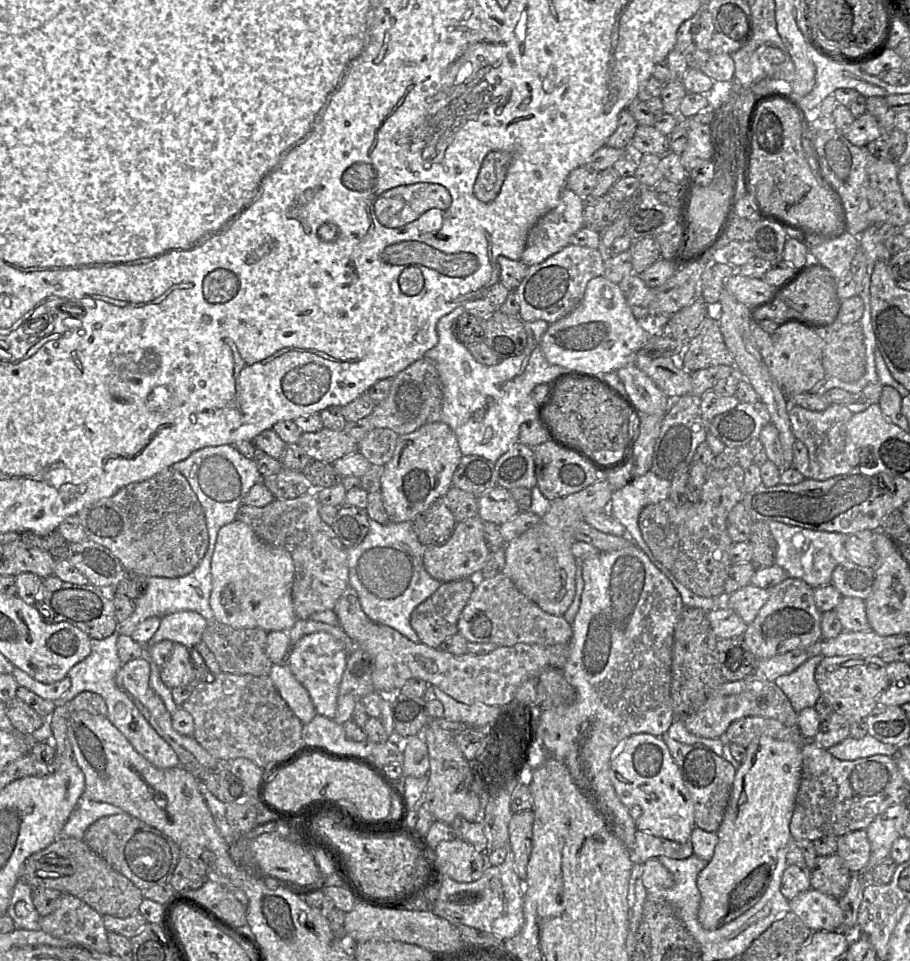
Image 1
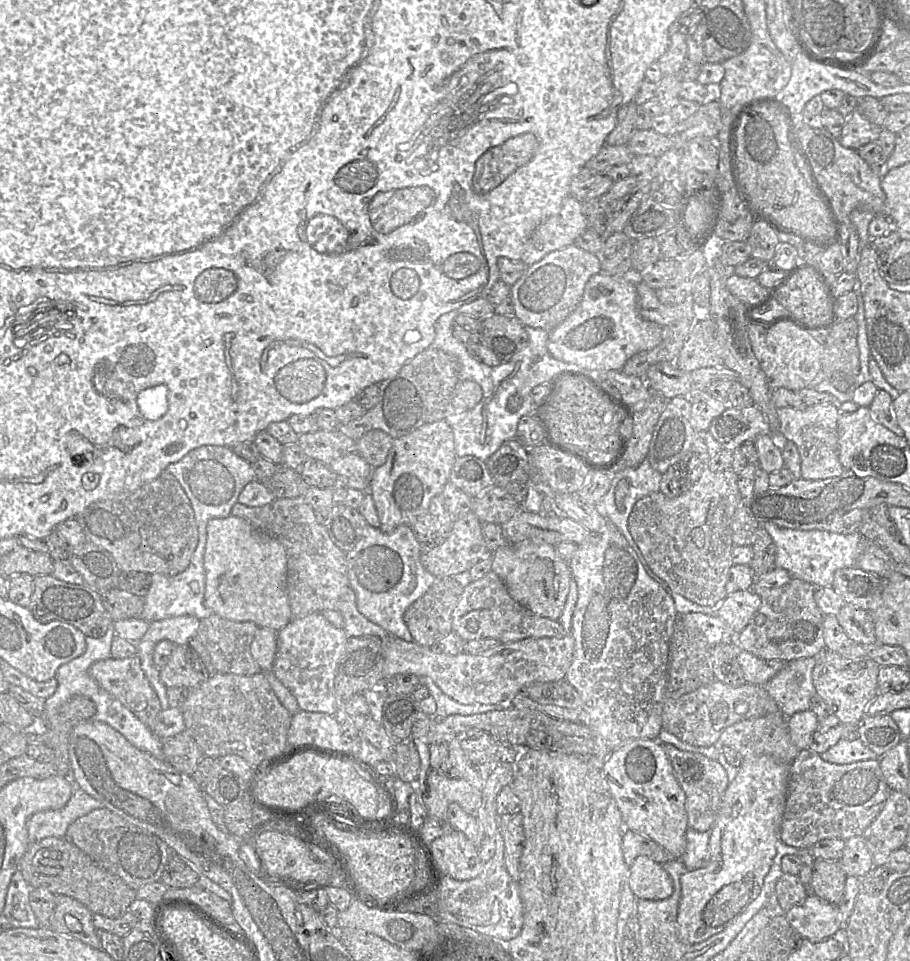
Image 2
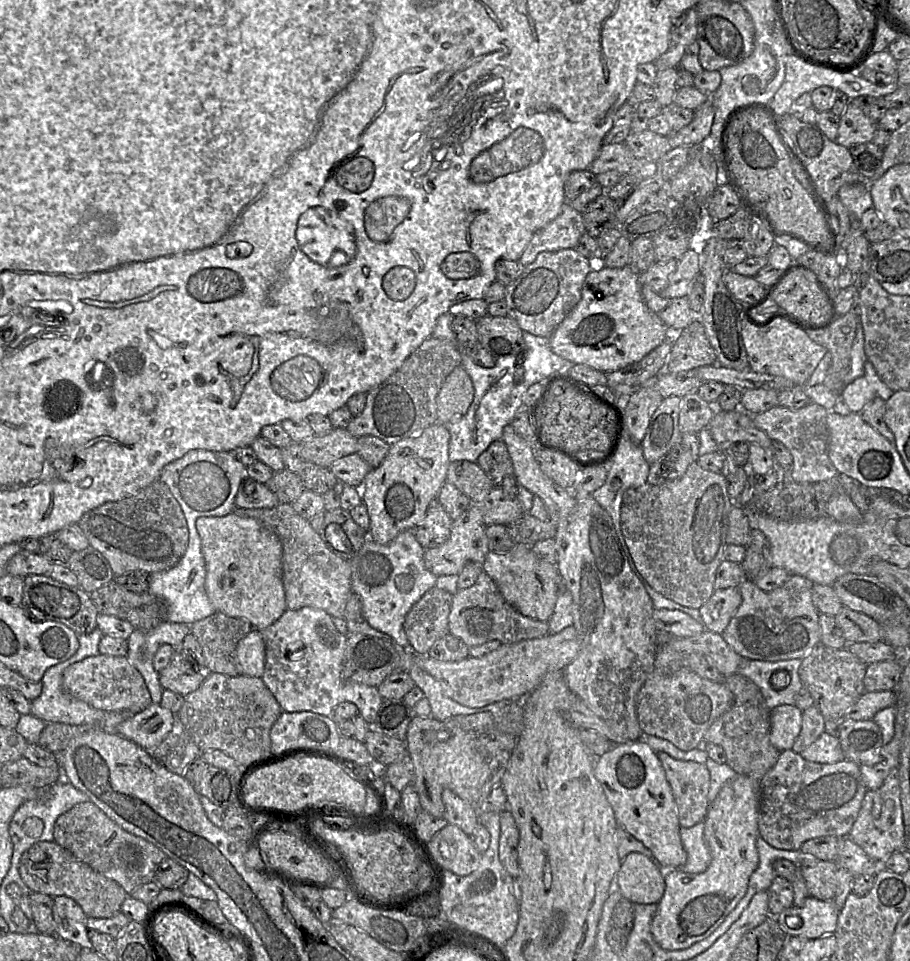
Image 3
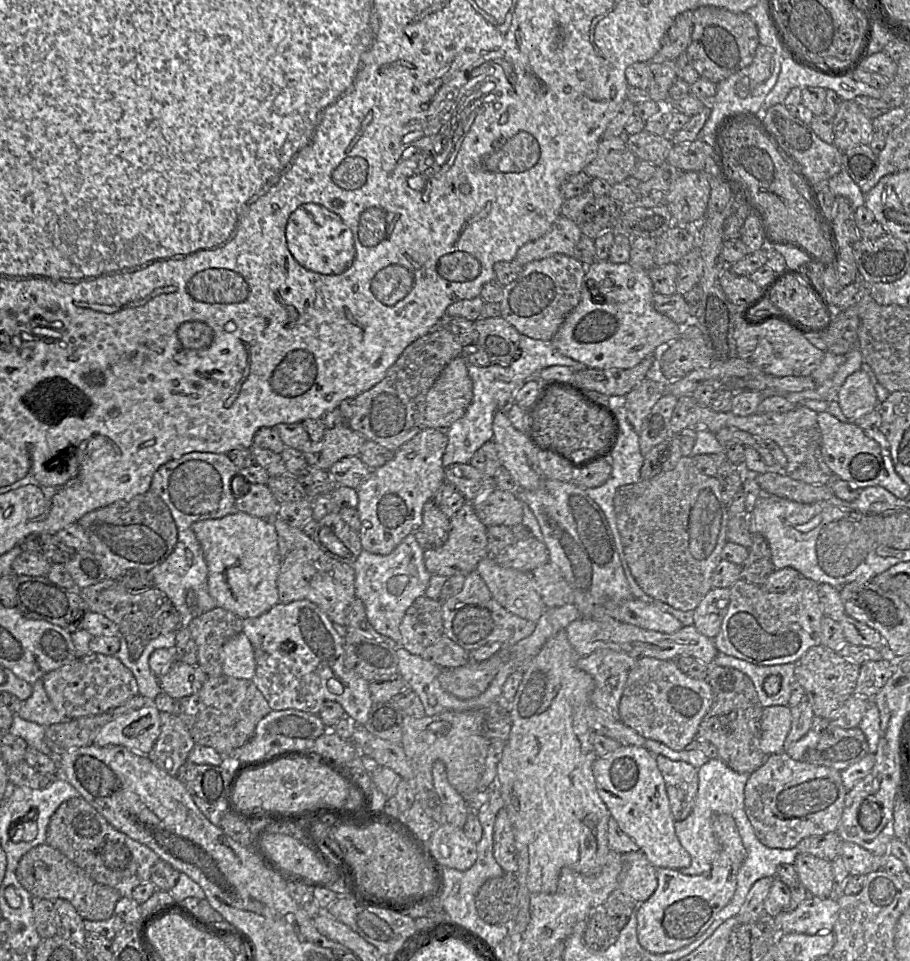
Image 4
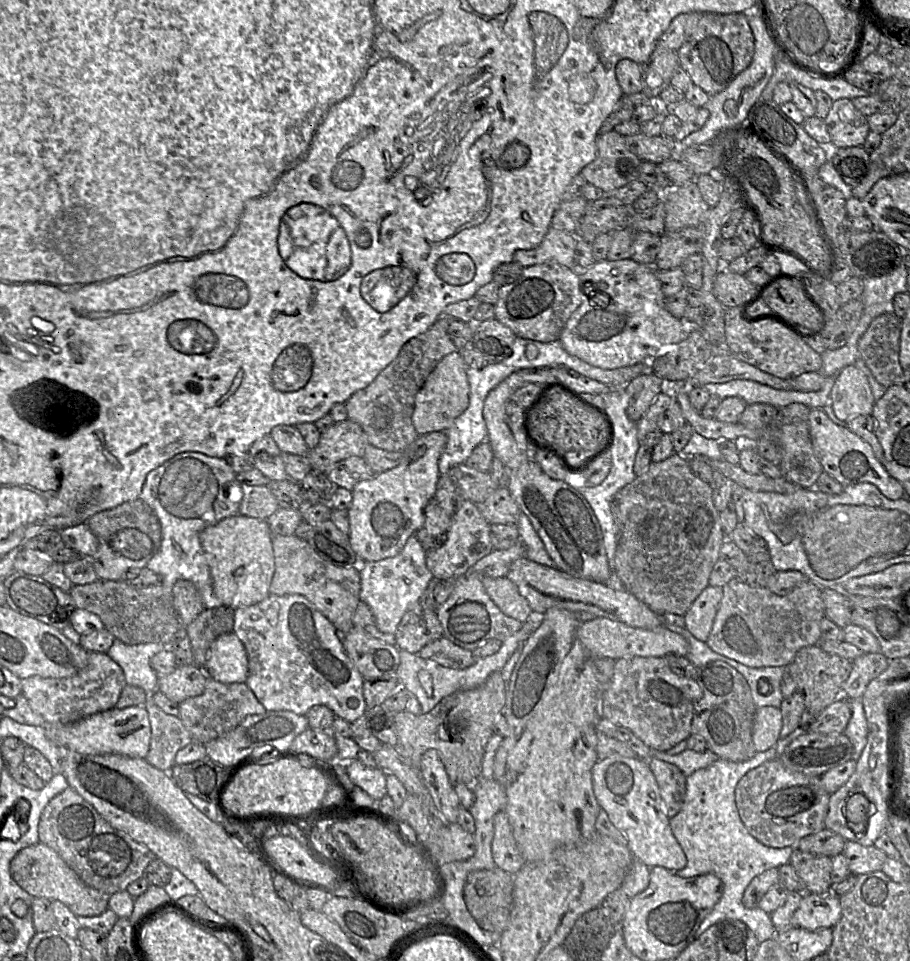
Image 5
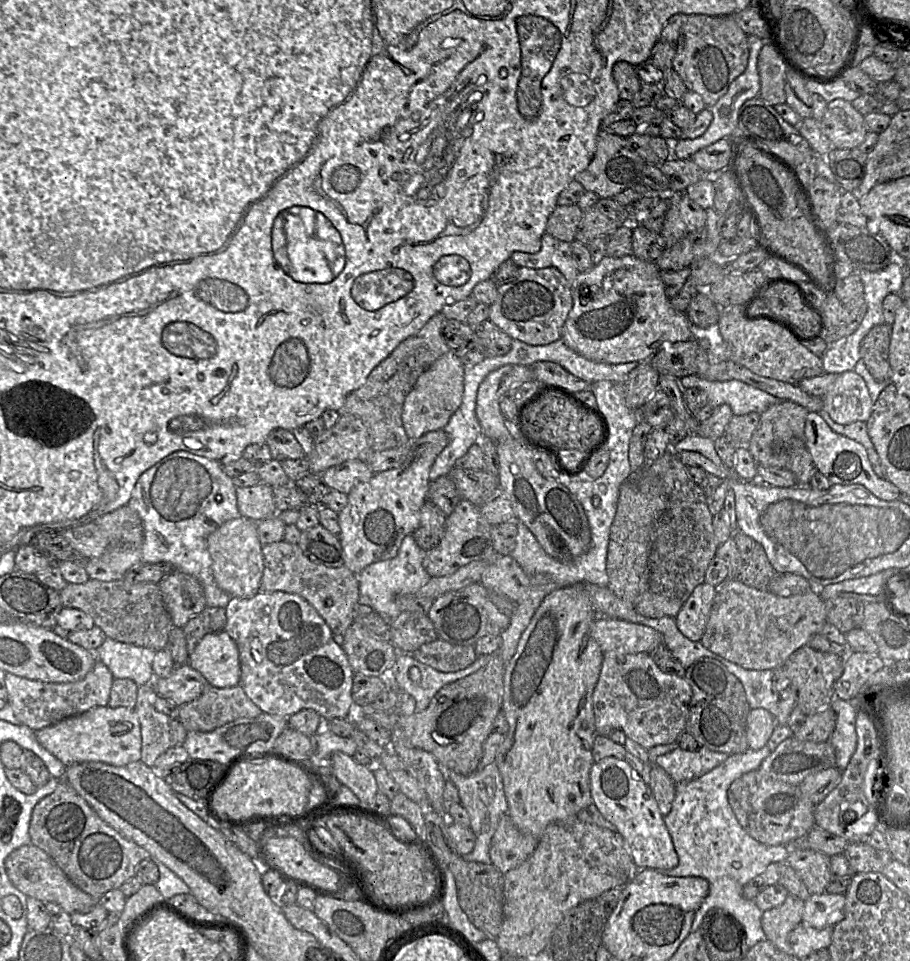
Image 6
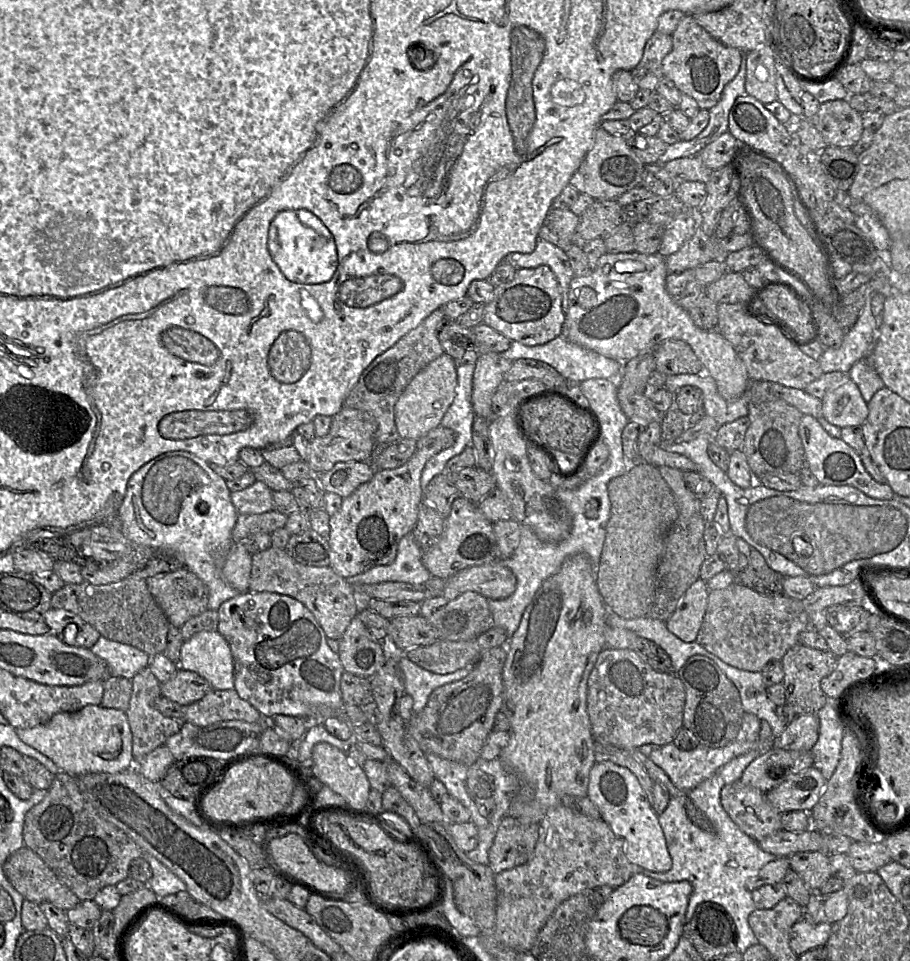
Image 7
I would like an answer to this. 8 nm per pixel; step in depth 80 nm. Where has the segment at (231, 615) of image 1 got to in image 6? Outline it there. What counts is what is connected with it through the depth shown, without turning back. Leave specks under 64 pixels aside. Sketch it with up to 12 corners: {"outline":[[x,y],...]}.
{"outline":[[242,516],[208,536],[215,580],[239,598],[260,591],[257,522]]}

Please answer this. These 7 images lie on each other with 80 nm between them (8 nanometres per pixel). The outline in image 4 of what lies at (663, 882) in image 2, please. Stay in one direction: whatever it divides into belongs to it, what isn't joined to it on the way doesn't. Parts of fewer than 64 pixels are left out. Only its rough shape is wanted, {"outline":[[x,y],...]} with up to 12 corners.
{"outline":[[641,851],[622,855],[618,888],[637,903],[658,886]]}

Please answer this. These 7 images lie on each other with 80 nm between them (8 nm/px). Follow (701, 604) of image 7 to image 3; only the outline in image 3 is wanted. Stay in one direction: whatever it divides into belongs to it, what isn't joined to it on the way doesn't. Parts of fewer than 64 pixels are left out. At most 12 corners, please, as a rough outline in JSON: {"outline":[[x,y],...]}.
{"outline":[[737,587],[717,589],[699,609],[722,634],[742,602]]}

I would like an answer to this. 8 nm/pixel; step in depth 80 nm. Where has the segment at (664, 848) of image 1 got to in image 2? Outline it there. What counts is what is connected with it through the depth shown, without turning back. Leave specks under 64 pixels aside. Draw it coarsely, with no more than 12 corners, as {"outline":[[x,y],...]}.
{"outline":[[629,829],[622,852],[628,867],[638,856],[659,864],[673,860],[662,846]]}

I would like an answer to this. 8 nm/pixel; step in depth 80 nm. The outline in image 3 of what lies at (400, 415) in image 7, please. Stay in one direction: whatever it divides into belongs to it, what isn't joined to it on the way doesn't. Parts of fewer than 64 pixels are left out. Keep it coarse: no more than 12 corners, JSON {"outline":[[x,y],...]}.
{"outline":[[462,365],[445,378],[437,395],[437,422],[464,415],[474,385]]}

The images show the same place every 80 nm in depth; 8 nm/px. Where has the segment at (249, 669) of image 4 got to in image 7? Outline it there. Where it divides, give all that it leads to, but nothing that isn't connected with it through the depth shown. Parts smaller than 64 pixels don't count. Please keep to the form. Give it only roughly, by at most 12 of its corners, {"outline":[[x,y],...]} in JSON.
{"outline":[[217,631],[183,642],[178,667],[234,689],[230,646]]}

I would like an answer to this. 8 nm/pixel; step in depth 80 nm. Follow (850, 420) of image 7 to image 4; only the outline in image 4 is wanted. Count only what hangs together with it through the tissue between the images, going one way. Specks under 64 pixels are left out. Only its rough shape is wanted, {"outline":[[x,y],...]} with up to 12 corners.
{"outline":[[861,369],[847,377],[837,402],[850,420],[878,409]]}

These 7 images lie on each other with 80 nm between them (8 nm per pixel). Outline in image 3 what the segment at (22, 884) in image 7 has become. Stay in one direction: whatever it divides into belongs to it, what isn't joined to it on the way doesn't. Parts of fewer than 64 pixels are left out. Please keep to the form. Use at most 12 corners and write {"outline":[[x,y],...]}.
{"outline":[[55,841],[20,859],[31,892],[70,897],[88,918],[129,896]]}

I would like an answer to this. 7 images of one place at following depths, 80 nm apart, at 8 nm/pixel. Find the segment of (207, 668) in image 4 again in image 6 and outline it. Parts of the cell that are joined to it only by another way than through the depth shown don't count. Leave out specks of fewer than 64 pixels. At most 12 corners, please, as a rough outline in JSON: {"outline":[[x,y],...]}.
{"outline":[[207,607],[183,627],[189,651],[224,631],[226,609]]}

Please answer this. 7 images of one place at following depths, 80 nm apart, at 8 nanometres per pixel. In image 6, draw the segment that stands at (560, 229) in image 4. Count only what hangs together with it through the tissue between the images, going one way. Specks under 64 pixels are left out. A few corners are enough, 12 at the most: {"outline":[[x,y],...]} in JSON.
{"outline":[[548,233],[537,253],[512,253],[518,267],[558,269],[572,285],[579,273],[571,244]]}

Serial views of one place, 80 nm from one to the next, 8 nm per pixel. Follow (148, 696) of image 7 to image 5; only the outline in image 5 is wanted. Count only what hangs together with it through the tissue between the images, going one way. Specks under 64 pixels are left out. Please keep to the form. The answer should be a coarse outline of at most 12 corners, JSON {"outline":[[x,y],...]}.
{"outline":[[149,700],[146,761],[169,772],[193,737],[178,716]]}

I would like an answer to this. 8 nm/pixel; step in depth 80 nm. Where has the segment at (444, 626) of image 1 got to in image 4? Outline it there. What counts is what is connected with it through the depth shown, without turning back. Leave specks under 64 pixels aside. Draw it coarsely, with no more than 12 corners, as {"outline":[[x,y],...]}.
{"outline":[[425,595],[407,609],[400,647],[423,651],[444,636],[444,601]]}

